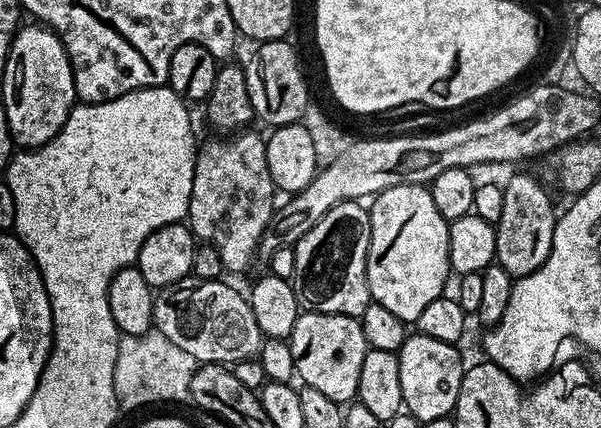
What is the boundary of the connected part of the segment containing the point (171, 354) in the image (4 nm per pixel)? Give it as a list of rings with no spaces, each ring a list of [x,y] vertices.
[[[149,332],[146,334],[125,334],[118,343],[118,360],[114,368],[114,388],[116,391],[123,389],[124,378],[129,378],[134,385],[138,386],[136,390],[136,402],[144,406],[147,402],[180,402],[189,397],[188,385],[192,379],[192,373],[196,370],[198,363],[194,356],[182,352],[182,348],[172,346],[166,336],[158,332]]]

